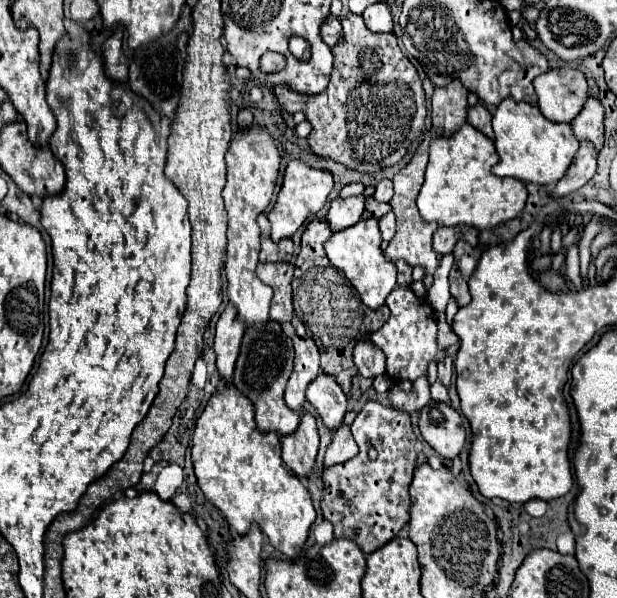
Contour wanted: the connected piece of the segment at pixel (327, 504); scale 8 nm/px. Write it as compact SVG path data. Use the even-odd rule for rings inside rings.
M368 401L358 417L354 419L354 439L360 447L358 457L344 465L334 465L334 467L324 467L324 471L318 475L318 479L324 483L324 495L322 495L322 515L326 521L334 525L334 535L336 537L346 537L356 541L356 545L362 549L362 553L372 553L386 545L392 537L396 537L402 527L406 525L410 513L410 495L408 487L412 481L414 465L416 465L416 435L410 425L410 415L406 411L398 411L392 407L384 407L378 401ZM374 447L378 451L378 459L370 461L368 459L368 449Z

